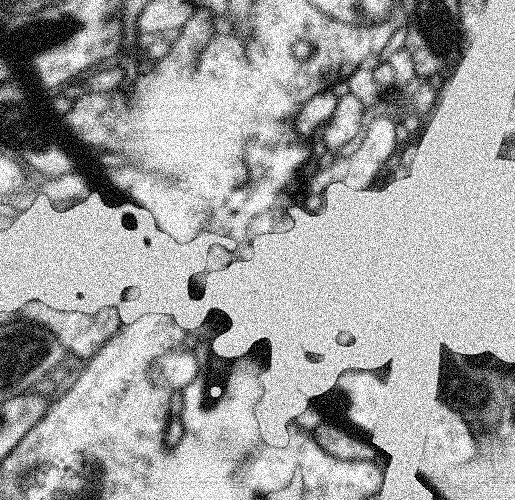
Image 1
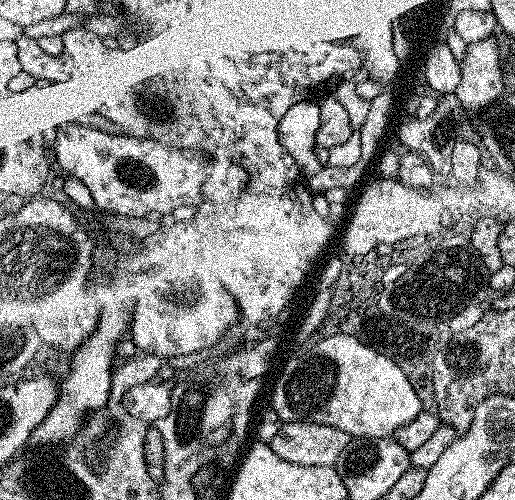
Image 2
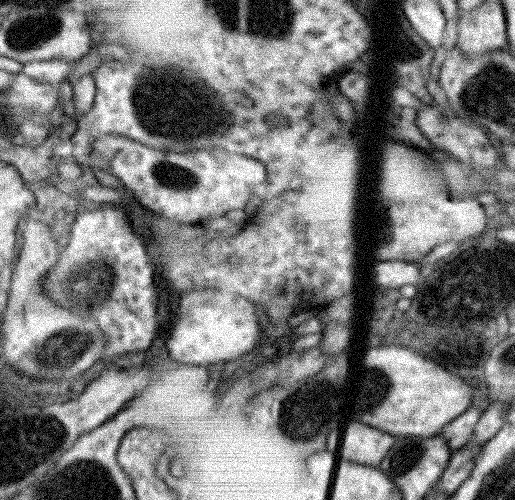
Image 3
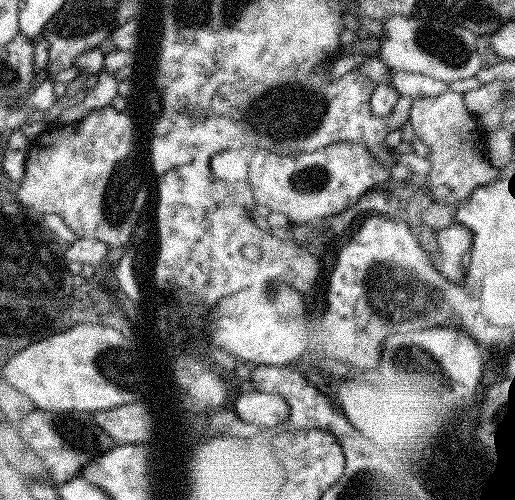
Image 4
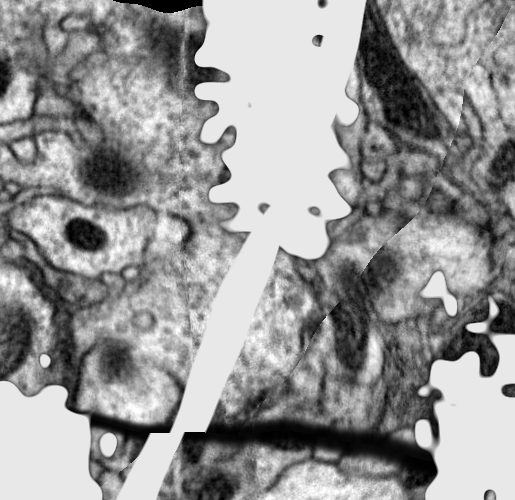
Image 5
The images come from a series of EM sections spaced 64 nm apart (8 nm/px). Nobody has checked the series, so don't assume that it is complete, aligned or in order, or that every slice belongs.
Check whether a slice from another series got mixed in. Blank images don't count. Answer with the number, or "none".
none

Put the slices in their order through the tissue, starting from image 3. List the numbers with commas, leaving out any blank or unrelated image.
3, 4, 5, 2, 1

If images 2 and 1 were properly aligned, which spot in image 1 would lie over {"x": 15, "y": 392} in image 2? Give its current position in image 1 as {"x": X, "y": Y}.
{"x": 27, "y": 396}

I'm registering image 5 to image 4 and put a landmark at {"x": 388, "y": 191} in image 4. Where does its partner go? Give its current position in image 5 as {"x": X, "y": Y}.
{"x": 10, "y": 238}

